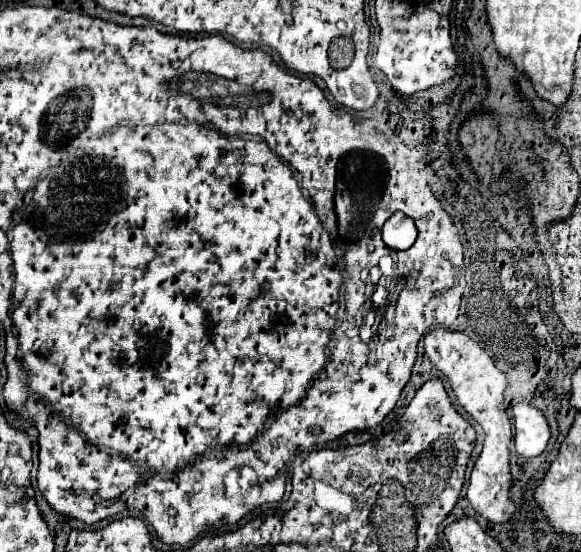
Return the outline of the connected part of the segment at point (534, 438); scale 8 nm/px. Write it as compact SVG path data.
M514 404L514 444L520 456L540 456L550 440L550 426L540 410L530 404Z

